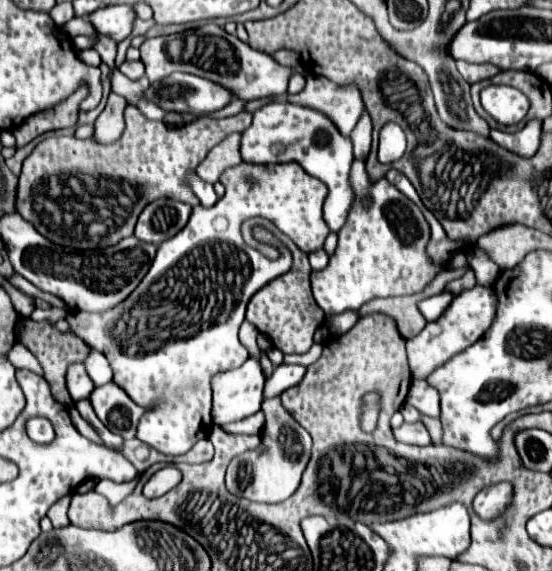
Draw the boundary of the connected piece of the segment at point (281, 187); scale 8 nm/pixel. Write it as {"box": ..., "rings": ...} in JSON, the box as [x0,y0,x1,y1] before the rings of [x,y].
{"box":[68,162,330,454],"rings":[[[240,162],[222,172],[220,182],[226,194],[212,208],[194,208],[188,224],[174,238],[166,240],[156,254],[144,280],[138,288],[118,306],[106,312],[72,312],[68,314],[70,330],[80,336],[88,346],[102,352],[112,370],[114,382],[118,382],[130,398],[144,408],[150,408],[138,424],[138,440],[164,452],[164,454],[186,454],[198,440],[206,438],[212,428],[212,388],[210,380],[218,372],[238,368],[248,360],[246,348],[238,340],[240,324],[248,300],[270,280],[276,278],[274,260],[268,260],[254,248],[246,246],[240,236],[240,224],[246,218],[262,216],[272,220],[286,236],[290,236],[302,252],[314,252],[324,246],[330,232],[322,218],[322,204],[328,188],[318,178],[306,174],[300,164],[246,164]]]}

